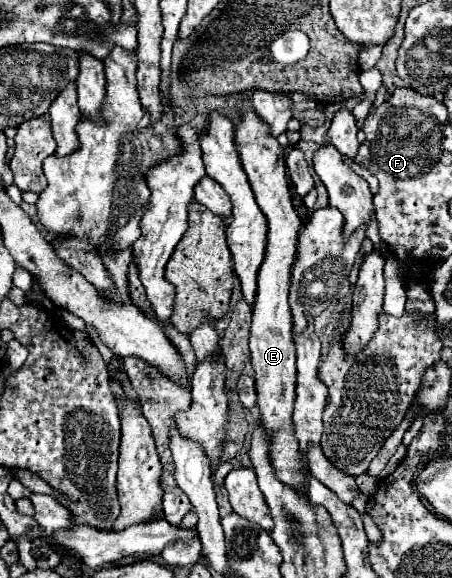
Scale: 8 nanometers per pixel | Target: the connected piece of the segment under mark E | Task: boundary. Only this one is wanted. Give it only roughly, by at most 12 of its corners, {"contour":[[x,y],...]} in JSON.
{"contour":[[251,101],[235,147],[269,221],[251,325],[275,477],[305,495],[287,303],[301,221],[285,149]]}

